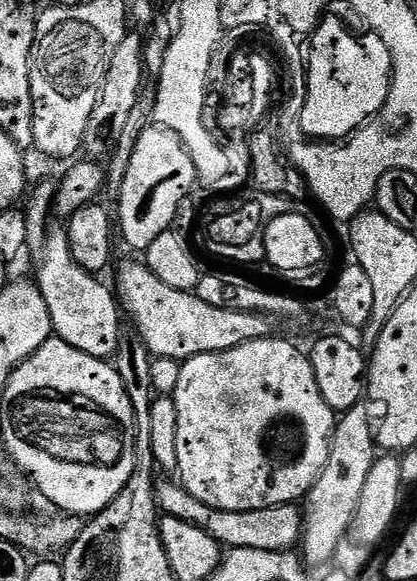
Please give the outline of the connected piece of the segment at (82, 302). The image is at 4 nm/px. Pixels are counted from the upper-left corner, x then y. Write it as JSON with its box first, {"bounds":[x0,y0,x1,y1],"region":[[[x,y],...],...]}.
{"bounds":[25,185,121,358],"region":[[[39,185],[31,202],[25,205],[27,222],[29,223],[29,245],[32,250],[39,249],[39,277],[37,284],[45,299],[45,307],[49,307],[49,319],[54,336],[59,337],[69,347],[77,347],[77,351],[85,351],[85,355],[114,358],[118,351],[121,325],[121,305],[110,284],[102,285],[100,278],[94,273],[86,273],[73,259],[73,251],[69,251],[69,239],[66,228],[62,224],[47,225],[47,216],[52,216],[56,186]]]}

